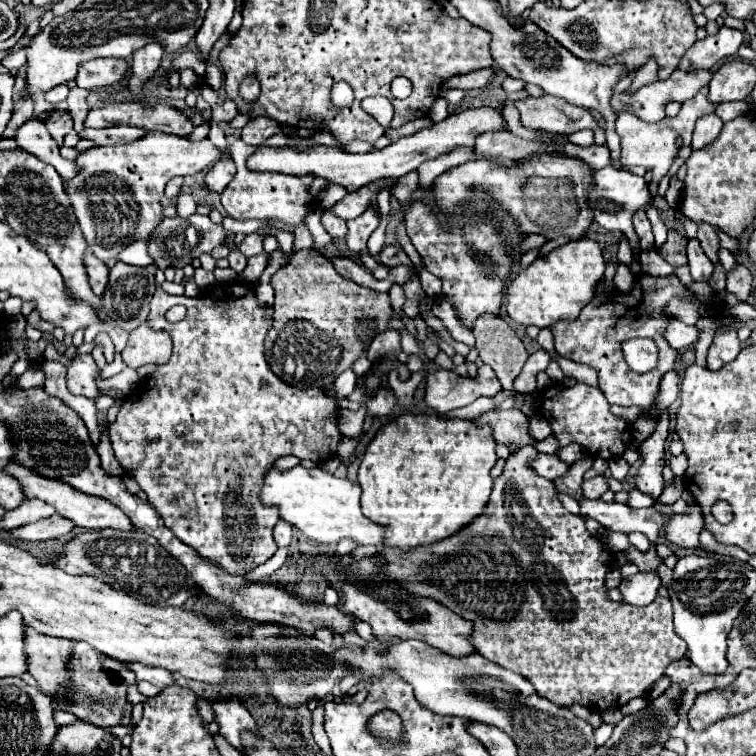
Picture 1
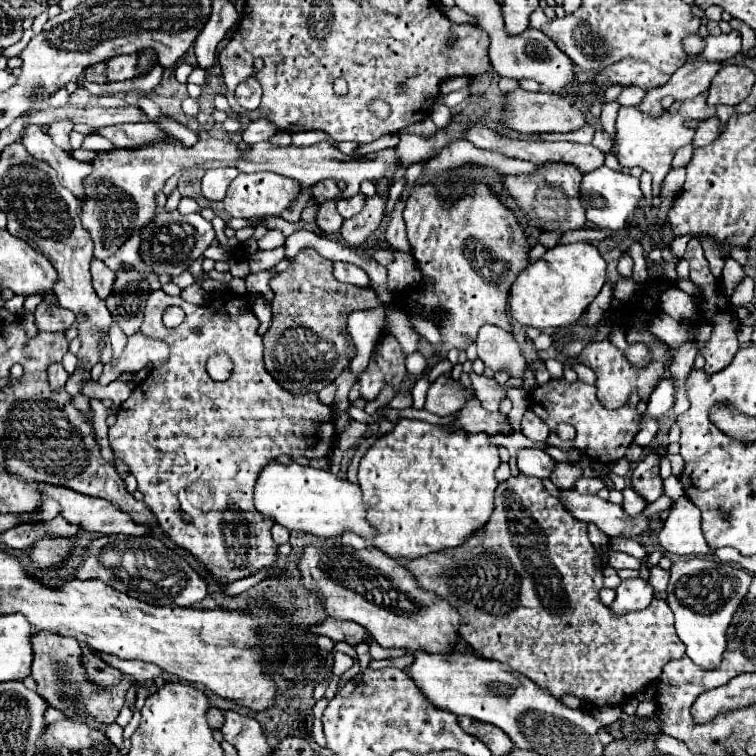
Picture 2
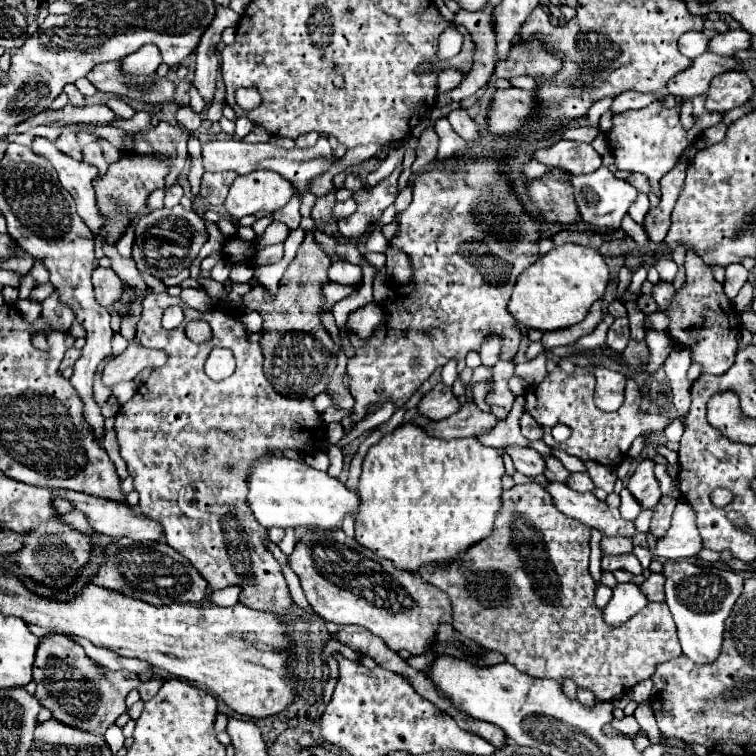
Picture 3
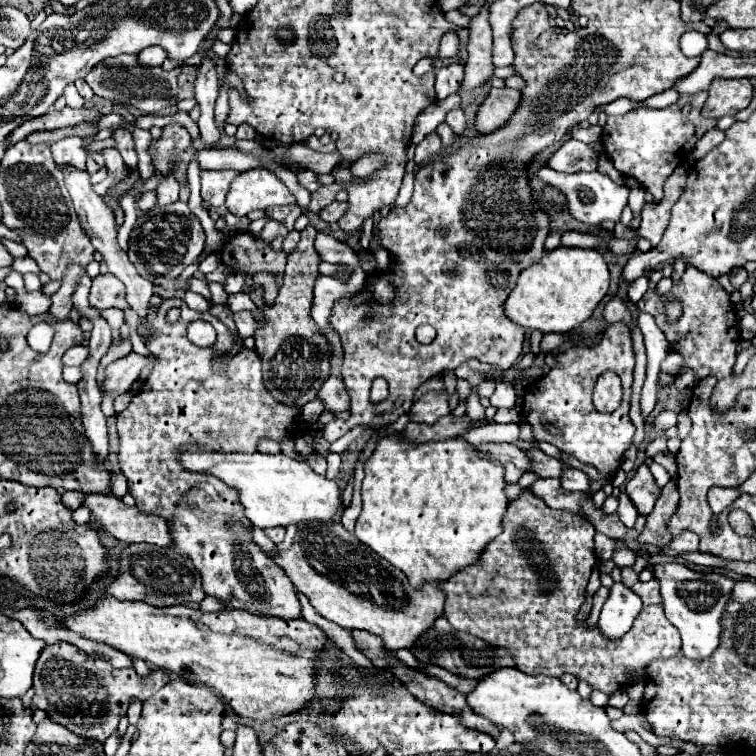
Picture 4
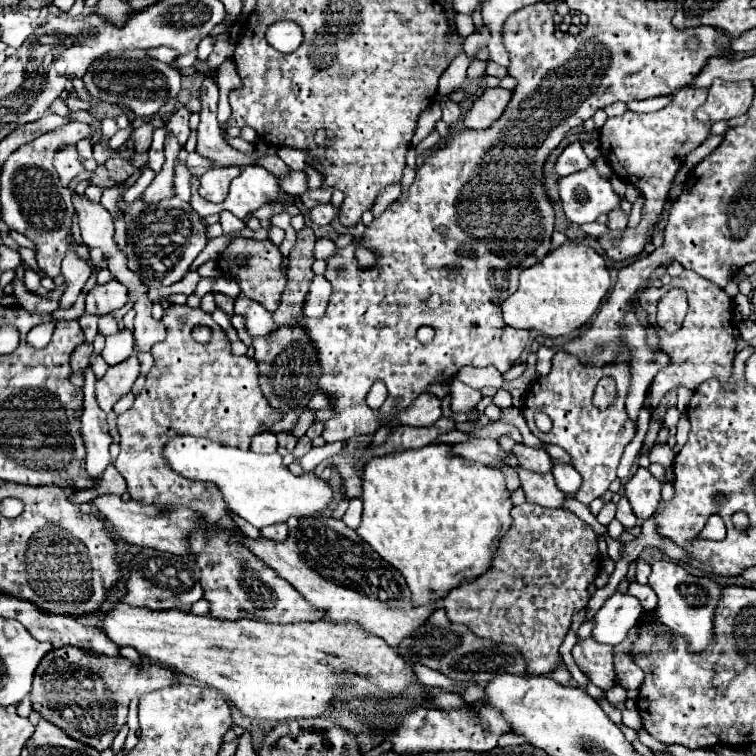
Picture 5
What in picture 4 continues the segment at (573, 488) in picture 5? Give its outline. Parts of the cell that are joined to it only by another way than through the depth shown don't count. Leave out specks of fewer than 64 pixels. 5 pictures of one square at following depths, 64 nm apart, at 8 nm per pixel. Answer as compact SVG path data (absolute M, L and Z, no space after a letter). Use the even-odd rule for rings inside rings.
M564 468L564 474L562 474L560 482L562 482L562 488L564 488L564 490L570 490L570 492L584 492L584 490L588 490L590 478L588 478L588 474L584 474L582 470Z

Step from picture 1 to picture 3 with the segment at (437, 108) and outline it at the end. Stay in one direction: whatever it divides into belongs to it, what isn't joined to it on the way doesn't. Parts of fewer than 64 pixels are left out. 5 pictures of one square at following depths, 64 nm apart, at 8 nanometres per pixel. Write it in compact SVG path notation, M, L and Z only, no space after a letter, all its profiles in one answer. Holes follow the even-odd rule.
M446 116L438 118L434 122L434 128L436 128L438 136L440 136L440 146L438 146L436 160L448 160L452 156L470 156L468 144L452 130L452 126L450 126ZM532 160L528 162L528 164L524 164L524 174L528 176L528 178L540 178L540 176L544 176L546 172L548 172L548 168L544 166L544 164L540 164L540 162L537 162L535 160Z

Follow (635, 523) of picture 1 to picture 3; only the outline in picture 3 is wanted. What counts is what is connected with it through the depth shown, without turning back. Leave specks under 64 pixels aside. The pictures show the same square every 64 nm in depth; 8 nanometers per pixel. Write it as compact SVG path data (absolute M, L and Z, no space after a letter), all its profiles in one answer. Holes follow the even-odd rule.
M548 484L546 490L552 496L552 502L560 512L570 518L576 518L606 536L634 536L636 526L630 520L624 520L618 508L608 506L606 502L598 500L592 492L574 492L566 484Z

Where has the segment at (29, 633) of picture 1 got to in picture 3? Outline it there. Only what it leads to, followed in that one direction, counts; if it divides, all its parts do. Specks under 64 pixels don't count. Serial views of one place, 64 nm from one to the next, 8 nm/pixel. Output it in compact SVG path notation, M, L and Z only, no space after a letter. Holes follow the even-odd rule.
M50 634L40 640L40 648L36 650L34 662L34 680L38 684L36 698L48 710L52 710L54 718L82 728L90 732L102 734L102 728L108 728L116 722L116 718L126 712L126 694L128 692L110 692L110 680L104 674L104 668L76 668L72 666L72 656L62 650L64 642L72 642L72 638L64 634Z

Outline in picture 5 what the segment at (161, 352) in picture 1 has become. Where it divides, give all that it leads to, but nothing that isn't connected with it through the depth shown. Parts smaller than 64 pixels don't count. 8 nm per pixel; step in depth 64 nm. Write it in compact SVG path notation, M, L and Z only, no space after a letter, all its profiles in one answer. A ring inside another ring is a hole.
M130 356L128 360L116 366L110 366L108 372L96 382L98 406L104 412L112 412L112 406L116 404L116 400L130 392L138 374L140 374L140 362L136 356Z

